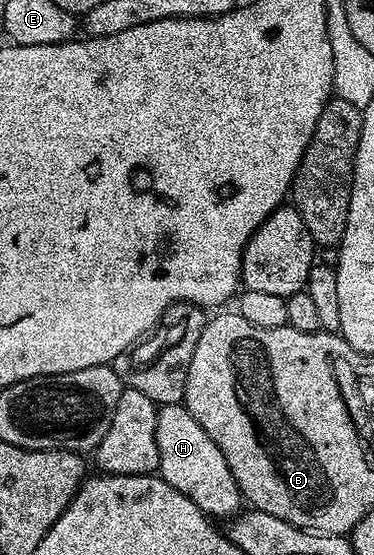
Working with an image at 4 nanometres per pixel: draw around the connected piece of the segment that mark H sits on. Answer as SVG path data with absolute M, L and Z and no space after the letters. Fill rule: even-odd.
M184 404L158 408L155 443L159 443L160 477L175 487L175 491L187 495L187 499L191 499L191 503L195 503L206 517L229 519L242 508L243 498L235 483L235 475L231 475L231 467L227 467L227 459L223 459L223 451L219 451L215 439L195 423L195 415L191 415Z

